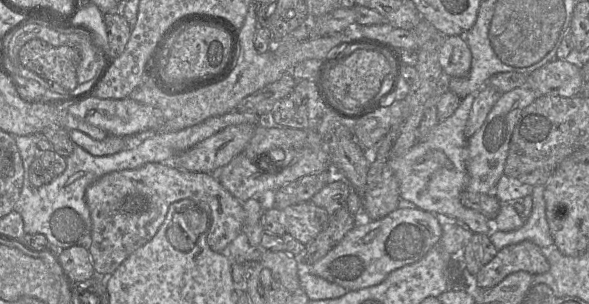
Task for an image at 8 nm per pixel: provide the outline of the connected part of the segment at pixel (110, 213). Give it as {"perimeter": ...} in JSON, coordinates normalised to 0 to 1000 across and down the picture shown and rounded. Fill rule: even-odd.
{"perimeter":[[[250,536],[231,556],[188,566],[154,605],[144,658],[156,717],[151,829],[163,901],[190,905],[211,855],[263,776],[289,674],[312,655],[328,658],[336,691],[351,697],[358,724],[351,799],[362,826],[380,826],[409,766],[416,724],[413,668],[380,618],[365,572],[317,566],[290,536]]]}

